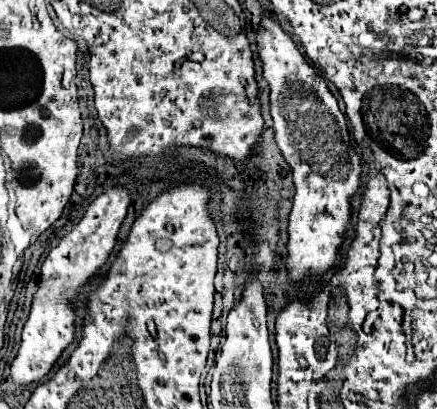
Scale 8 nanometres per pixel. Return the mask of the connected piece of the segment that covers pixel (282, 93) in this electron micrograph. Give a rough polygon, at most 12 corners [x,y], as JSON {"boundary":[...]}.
{"boundary":[[273,18],[257,54],[291,166],[289,278],[337,260],[361,160],[323,78]]}

